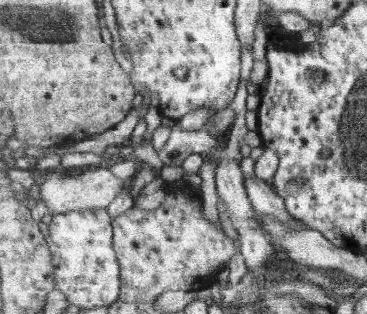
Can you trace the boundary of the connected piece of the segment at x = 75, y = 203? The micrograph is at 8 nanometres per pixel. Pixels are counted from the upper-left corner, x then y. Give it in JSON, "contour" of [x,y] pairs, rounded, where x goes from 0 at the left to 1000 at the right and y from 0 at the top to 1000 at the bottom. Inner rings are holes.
{"contour":[[[289,529],[262,535],[259,541],[237,541],[210,564],[177,564],[161,538],[150,545],[125,545],[112,564],[112,615],[117,634],[134,653],[139,685],[177,682],[185,675],[210,675],[221,669],[275,669],[297,662],[319,627],[330,624],[330,611],[341,605],[354,570],[324,570],[302,538]]]}

